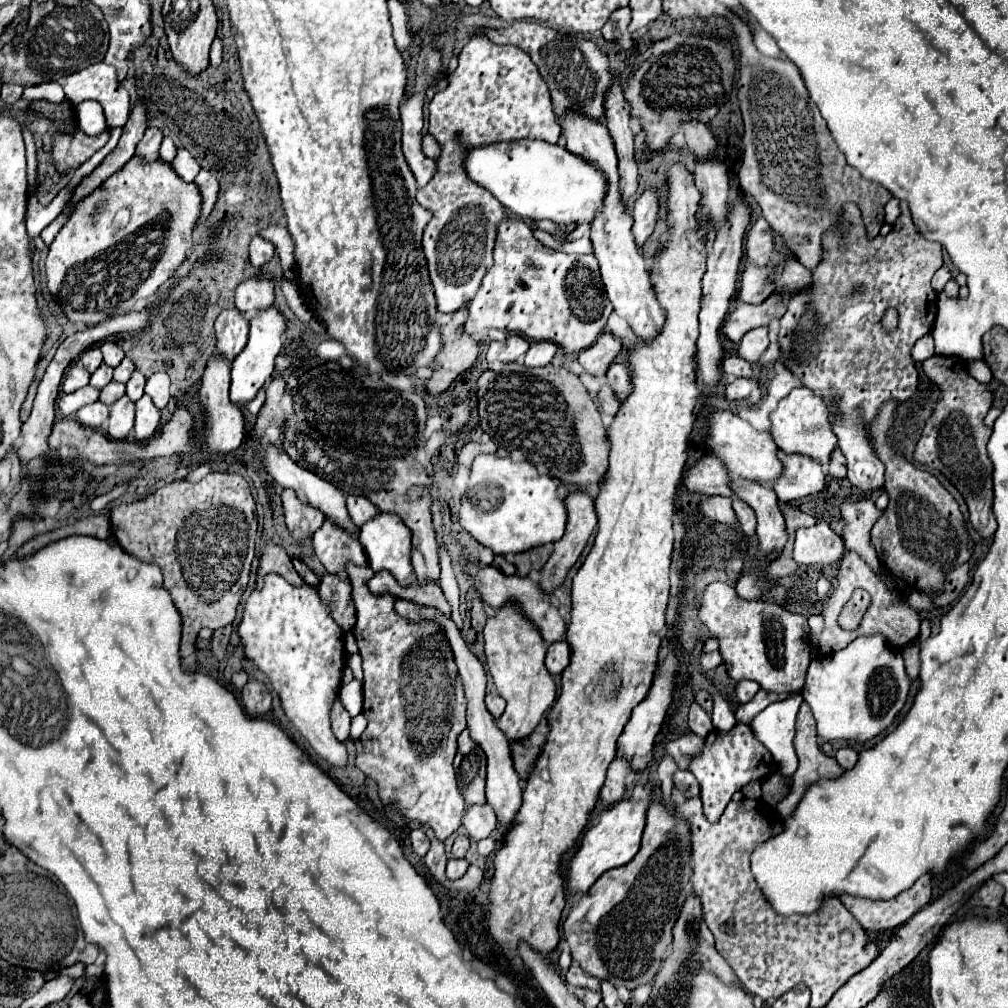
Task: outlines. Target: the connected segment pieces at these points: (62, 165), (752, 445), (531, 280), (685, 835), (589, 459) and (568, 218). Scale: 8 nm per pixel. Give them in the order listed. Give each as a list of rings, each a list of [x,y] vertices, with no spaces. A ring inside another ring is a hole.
[[[77,130],[73,136],[57,134],[53,142],[53,158],[59,172],[67,172],[71,168],[77,168],[87,158],[91,158],[99,148],[105,146],[109,140],[109,132],[103,132],[95,138],[85,136],[81,130]]]
[[[715,412],[709,418],[707,424],[707,436],[703,440],[707,448],[715,456],[719,456],[727,468],[731,468],[733,478],[745,478],[745,480],[757,480],[761,484],[771,486],[779,476],[783,474],[783,462],[777,458],[777,444],[769,432],[759,432],[755,430],[749,422],[741,420],[733,412]]]
[[[509,218],[503,224],[499,224],[493,260],[495,260],[495,264],[483,278],[481,290],[477,292],[475,300],[471,300],[471,304],[467,306],[469,318],[465,322],[465,330],[469,334],[477,334],[483,328],[497,328],[507,334],[517,332],[517,334],[525,334],[529,340],[549,340],[555,344],[561,344],[565,354],[579,352],[579,350],[587,348],[591,342],[595,342],[595,338],[607,324],[607,318],[613,308],[611,308],[611,302],[607,300],[603,280],[599,276],[599,264],[593,254],[555,252],[555,250],[543,246],[533,236],[533,228],[529,224],[525,224],[517,218]],[[573,266],[575,266],[575,314],[571,310],[571,292],[567,286],[567,276]]]
[[[653,786],[651,802],[647,808],[647,824],[643,830],[641,850],[631,862],[619,868],[611,868],[591,886],[591,890],[579,900],[579,904],[569,912],[563,932],[571,946],[571,956],[581,964],[581,968],[601,980],[609,980],[613,986],[625,986],[629,990],[649,984],[663,964],[667,946],[671,944],[673,926],[679,918],[683,902],[687,898],[687,888],[691,888],[691,828],[689,822],[677,812],[669,812],[669,802],[665,800],[659,786]]]
[[[509,364],[509,372],[485,370],[477,380],[477,412],[481,420],[481,430],[491,436],[491,440],[509,450],[511,460],[527,460],[537,466],[541,474],[551,474],[565,484],[591,486],[597,484],[607,470],[607,432],[601,422],[601,414],[593,398],[581,380],[565,368],[555,368],[547,364],[543,368],[527,368],[523,364]]]
[[[541,140],[499,142],[487,148],[475,148],[467,154],[467,174],[487,188],[509,214],[521,220],[551,220],[555,224],[583,224],[595,220],[603,208],[609,182],[605,174],[591,164],[567,152],[557,144]]]

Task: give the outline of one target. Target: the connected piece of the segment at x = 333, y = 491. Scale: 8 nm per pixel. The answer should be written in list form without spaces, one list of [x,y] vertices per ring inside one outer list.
[[[273,446],[267,448],[267,456],[265,456],[265,462],[263,462],[263,464],[265,464],[269,476],[271,476],[277,484],[281,484],[283,488],[293,488],[295,494],[297,494],[297,498],[299,498],[301,502],[311,504],[313,508],[321,510],[329,522],[337,524],[337,526],[343,528],[347,534],[359,536],[359,528],[357,528],[355,524],[351,524],[351,518],[349,518],[349,514],[347,514],[347,508],[345,508],[345,494],[339,492],[333,484],[329,484],[327,480],[315,476],[315,474],[309,472],[307,468],[297,466],[287,454],[283,454],[281,450],[277,450],[277,448],[273,448]]]

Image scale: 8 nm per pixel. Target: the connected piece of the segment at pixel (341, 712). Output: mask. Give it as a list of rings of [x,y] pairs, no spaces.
[[[337,694],[333,704],[331,704],[331,724],[333,724],[335,736],[343,742],[349,738],[349,722],[351,722],[351,718],[349,718],[347,710],[343,708],[343,704],[339,700],[339,694]]]

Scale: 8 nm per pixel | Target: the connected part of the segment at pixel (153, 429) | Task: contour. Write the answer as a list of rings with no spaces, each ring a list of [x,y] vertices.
[[[143,394],[137,400],[137,416],[135,416],[135,438],[139,442],[151,440],[157,434],[157,428],[161,426],[161,412],[155,408],[153,400]]]

